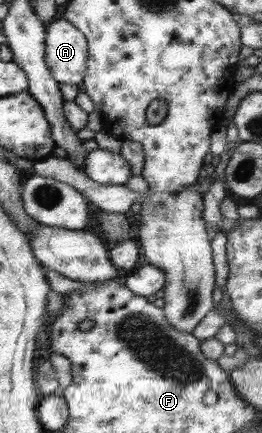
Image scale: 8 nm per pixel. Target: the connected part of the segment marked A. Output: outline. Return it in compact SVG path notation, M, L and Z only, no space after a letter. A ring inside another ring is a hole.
M63 18L47 23L44 61L57 84L81 85L87 55L86 38L71 23Z

